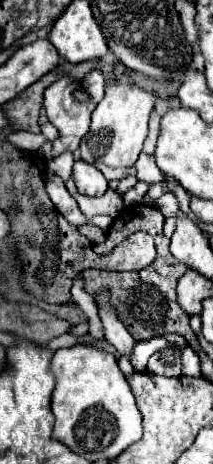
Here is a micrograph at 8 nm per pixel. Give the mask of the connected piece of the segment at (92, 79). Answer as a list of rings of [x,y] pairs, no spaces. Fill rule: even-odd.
[[[99,69],[89,71],[83,79],[73,79],[73,77],[61,77],[55,81],[51,87],[45,89],[45,101],[43,107],[47,111],[49,121],[57,127],[59,137],[53,141],[53,155],[61,155],[63,151],[75,151],[79,147],[79,141],[85,137],[89,131],[91,123],[91,113],[97,107],[97,103],[103,99],[103,87],[105,87],[105,77]]]

